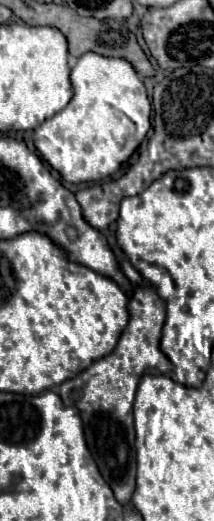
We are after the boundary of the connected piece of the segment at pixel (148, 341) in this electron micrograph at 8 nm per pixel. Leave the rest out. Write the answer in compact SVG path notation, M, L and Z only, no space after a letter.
M134 287L134 295L128 303L130 321L122 331L114 351L94 361L84 373L66 381L60 387L60 395L66 405L74 405L84 421L84 433L88 449L98 465L102 479L114 491L120 505L130 505L130 497L136 489L136 449L134 449L134 417L132 405L136 387L142 375L168 375L174 367L172 361L160 351L160 335L166 319L164 301L150 287Z

